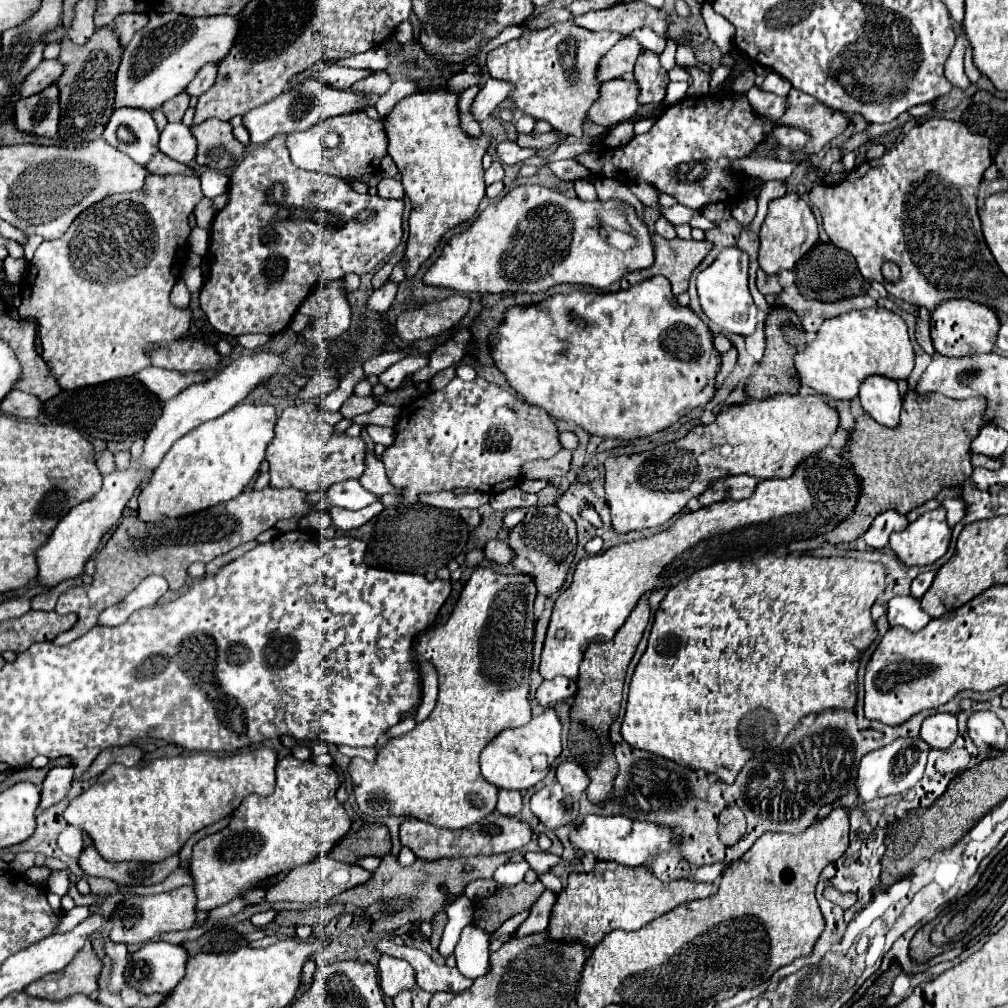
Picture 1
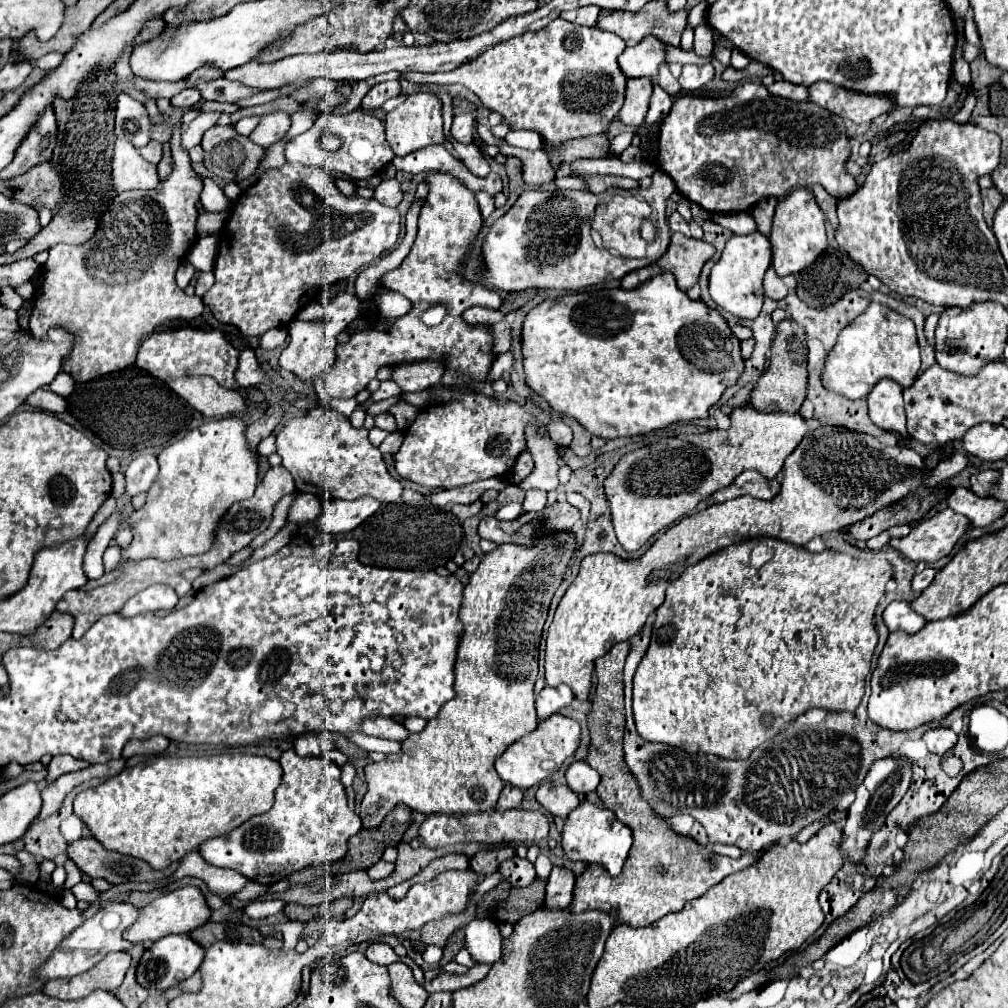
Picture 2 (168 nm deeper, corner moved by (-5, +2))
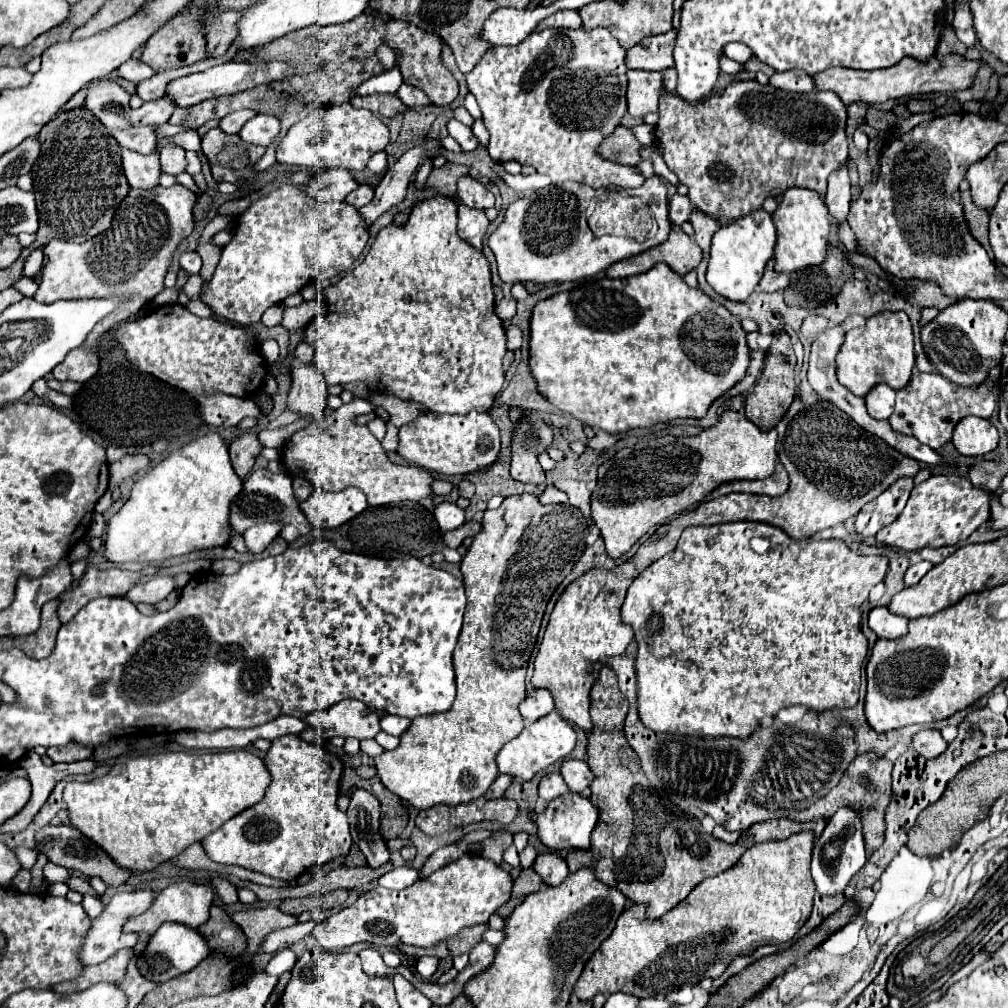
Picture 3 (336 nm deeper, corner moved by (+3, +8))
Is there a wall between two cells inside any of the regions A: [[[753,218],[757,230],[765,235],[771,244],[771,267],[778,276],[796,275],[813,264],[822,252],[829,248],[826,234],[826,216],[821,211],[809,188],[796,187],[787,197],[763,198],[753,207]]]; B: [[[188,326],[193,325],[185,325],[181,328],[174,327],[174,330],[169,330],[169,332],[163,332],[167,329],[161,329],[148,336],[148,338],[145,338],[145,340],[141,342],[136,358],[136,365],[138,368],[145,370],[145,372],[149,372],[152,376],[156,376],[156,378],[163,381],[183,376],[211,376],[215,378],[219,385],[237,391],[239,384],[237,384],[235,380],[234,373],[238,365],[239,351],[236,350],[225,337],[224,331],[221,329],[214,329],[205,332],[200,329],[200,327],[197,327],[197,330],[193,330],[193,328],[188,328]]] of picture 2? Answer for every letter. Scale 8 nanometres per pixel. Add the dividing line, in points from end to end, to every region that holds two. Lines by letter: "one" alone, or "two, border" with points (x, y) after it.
A: two, border (778, 199), (773, 209), (772, 225), (768, 238)
B: one

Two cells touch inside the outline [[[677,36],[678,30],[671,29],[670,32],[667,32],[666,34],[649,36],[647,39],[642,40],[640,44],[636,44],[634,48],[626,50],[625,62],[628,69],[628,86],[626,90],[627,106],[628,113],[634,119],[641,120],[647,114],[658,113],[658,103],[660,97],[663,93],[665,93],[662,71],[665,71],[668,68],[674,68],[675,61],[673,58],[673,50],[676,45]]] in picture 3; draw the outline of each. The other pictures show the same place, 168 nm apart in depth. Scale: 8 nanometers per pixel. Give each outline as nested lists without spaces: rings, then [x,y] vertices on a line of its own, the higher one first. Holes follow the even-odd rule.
[[[671,29],[666,34],[649,36],[642,40],[640,44],[636,44],[634,48],[626,50],[626,66],[627,69],[647,70],[647,71],[665,71],[668,68],[674,68],[673,50],[676,45],[678,30]]]
[[[628,69],[626,90],[628,113],[641,120],[645,115],[658,113],[658,103],[664,91],[662,71]]]

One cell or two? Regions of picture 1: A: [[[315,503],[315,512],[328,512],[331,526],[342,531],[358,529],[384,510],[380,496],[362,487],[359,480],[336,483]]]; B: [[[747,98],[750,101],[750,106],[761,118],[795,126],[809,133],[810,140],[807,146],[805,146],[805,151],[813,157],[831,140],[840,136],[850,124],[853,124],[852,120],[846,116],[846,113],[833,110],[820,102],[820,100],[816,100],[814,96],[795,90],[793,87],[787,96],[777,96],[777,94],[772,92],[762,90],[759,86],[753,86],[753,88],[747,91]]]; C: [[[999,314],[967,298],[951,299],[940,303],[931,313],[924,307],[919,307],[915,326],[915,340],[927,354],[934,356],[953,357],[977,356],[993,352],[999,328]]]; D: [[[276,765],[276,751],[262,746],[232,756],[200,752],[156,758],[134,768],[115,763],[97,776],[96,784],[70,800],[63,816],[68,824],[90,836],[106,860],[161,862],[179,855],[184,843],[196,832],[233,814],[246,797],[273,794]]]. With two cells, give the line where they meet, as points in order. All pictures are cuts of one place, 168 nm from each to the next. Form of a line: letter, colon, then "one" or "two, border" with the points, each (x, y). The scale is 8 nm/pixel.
A: two, border (378, 502), (374, 501), (354, 510), (333, 506), (327, 511)
B: two, border (787, 96), (788, 106), (778, 121)
C: two, border (931, 313), (930, 338), (935, 354)
D: one

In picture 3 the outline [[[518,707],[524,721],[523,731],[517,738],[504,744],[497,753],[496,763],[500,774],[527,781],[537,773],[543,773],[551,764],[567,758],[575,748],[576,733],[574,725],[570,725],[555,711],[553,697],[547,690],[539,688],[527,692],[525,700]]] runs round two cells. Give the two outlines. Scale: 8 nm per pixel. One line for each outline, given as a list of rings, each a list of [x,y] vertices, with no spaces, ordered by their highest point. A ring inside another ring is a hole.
[[[541,688],[527,692],[525,700],[518,707],[524,723],[536,722],[555,711],[551,692]]]
[[[550,712],[536,722],[524,723],[521,734],[505,743],[497,753],[497,767],[500,774],[507,774],[520,780],[531,780],[537,773],[543,773],[551,764],[567,758],[575,745],[574,725],[570,725],[570,722],[561,718],[558,712]]]

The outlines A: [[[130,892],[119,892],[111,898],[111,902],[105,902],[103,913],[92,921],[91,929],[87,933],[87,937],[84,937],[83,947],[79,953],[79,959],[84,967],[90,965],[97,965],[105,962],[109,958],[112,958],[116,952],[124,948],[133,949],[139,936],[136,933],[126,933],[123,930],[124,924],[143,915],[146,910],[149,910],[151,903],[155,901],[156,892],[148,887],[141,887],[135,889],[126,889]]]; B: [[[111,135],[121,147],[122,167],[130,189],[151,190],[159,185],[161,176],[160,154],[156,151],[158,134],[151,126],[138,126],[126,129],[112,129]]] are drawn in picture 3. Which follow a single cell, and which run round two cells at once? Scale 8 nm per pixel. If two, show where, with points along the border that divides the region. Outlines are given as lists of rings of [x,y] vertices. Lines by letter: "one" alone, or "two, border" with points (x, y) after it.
A: one
B: two, border (122, 149), (132, 149), (144, 154), (155, 151)

